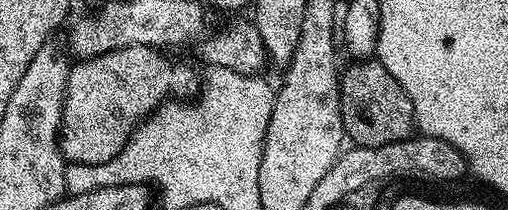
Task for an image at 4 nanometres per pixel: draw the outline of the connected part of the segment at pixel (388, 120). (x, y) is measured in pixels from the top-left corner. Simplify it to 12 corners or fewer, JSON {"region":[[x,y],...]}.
{"region":[[376,58],[339,73],[343,135],[361,148],[402,142],[414,106]]}

